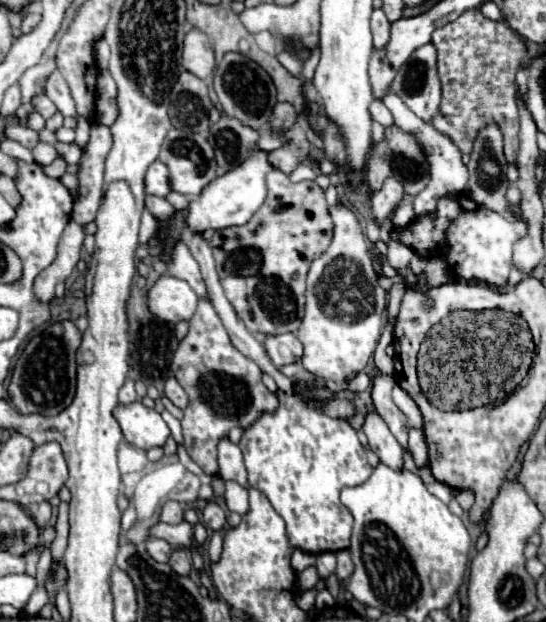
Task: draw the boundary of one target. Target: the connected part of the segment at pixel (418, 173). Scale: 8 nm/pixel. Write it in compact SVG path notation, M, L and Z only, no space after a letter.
M395 124L385 128L385 138L373 146L369 164L367 164L367 184L373 192L379 192L387 178L395 178L403 184L405 194L417 196L429 184L429 162L425 160L425 148L413 140L407 132L401 132Z

